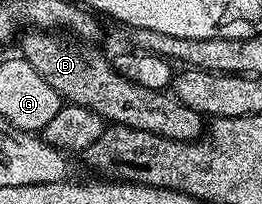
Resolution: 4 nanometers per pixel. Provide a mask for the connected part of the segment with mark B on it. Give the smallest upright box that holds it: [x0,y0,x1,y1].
[18,31,205,141]

